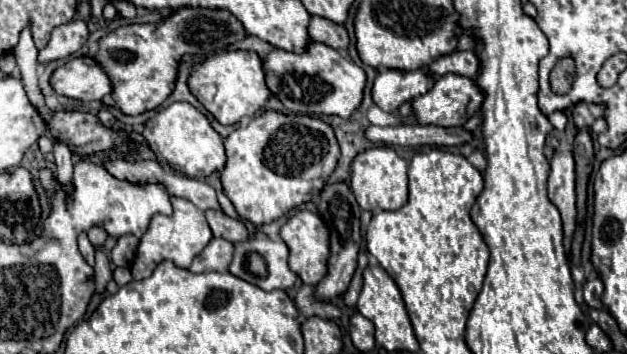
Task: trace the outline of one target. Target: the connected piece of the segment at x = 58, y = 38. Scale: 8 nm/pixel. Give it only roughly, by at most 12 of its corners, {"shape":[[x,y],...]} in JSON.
{"shape":[[69,20],[53,28],[37,64],[71,56],[89,36],[87,22]]}

